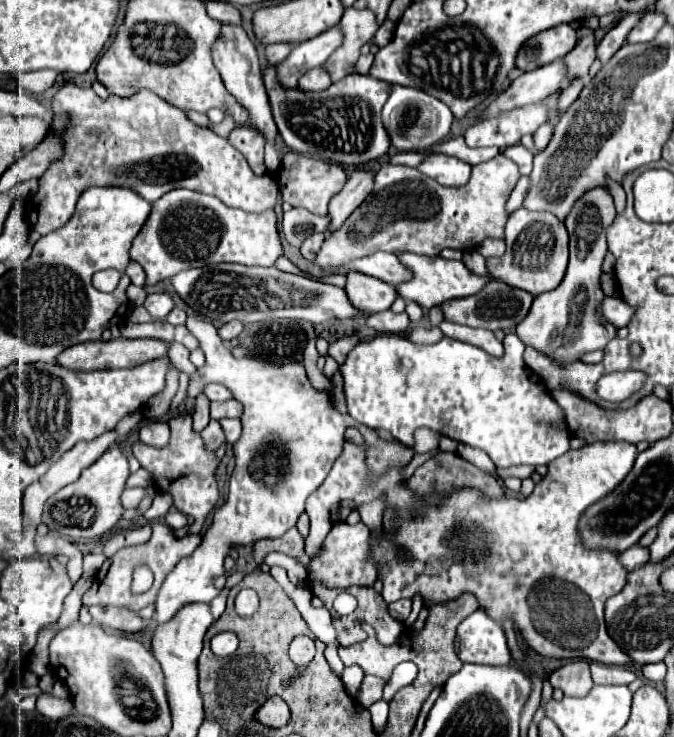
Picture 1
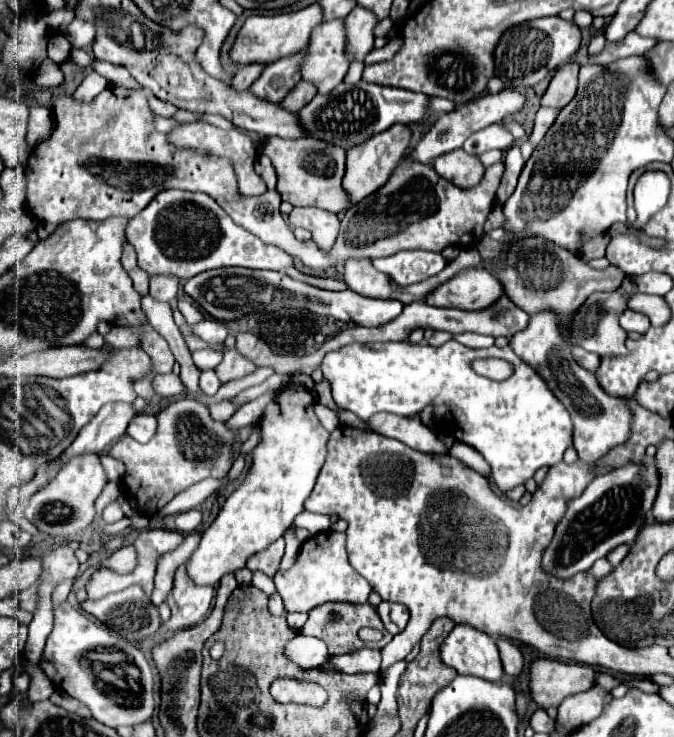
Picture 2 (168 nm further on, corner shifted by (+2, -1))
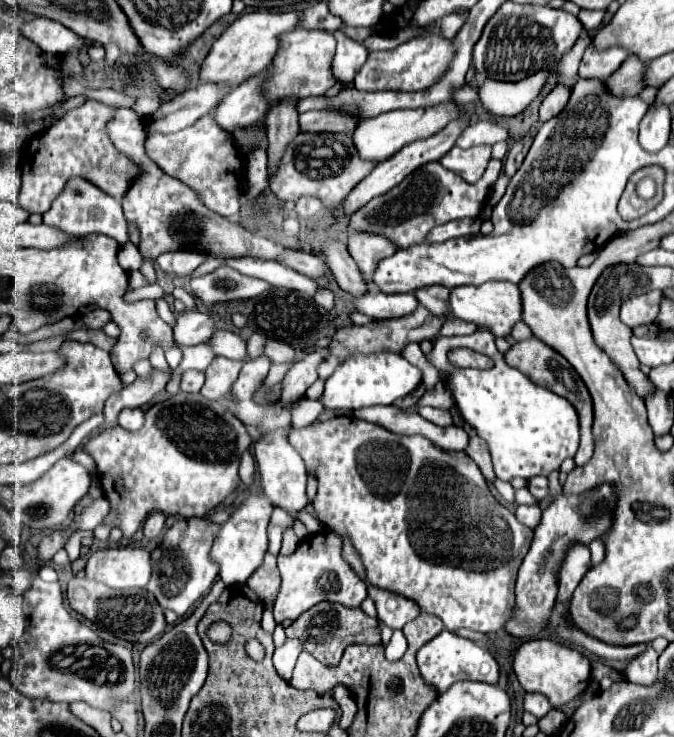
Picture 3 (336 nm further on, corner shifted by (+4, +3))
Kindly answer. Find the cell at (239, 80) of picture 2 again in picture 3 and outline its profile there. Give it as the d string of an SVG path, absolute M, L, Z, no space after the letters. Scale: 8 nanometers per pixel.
M202 83L194 89L174 95L168 101L162 101L160 107L144 121L146 135L154 135L154 133L170 135L194 125L196 119L210 115L218 105L218 101L228 91L230 91L228 85Z

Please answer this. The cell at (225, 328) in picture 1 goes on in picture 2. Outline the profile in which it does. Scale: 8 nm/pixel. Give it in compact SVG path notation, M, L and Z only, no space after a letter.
M204 319L202 323L198 323L196 327L192 327L192 331L202 337L208 343L224 343L224 339L228 337L228 329L224 323L216 321L216 319Z

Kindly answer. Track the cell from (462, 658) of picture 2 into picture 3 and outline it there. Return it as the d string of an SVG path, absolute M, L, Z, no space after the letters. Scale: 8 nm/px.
M442 631L434 639L430 639L416 653L416 661L418 661L418 671L420 671L422 679L426 679L426 683L430 687L434 687L438 693L444 693L450 685L454 685L458 681L464 681L464 679L496 685L498 675L500 675L498 663L486 647L480 647L478 643L474 643L470 639L464 639L464 637L458 637L456 633L450 633L450 631Z

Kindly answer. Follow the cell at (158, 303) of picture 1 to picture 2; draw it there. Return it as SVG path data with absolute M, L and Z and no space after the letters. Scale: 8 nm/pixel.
M154 275L154 277L150 279L150 295L152 295L156 301L170 303L172 299L176 299L178 283L180 283L180 279L176 279L176 277Z

